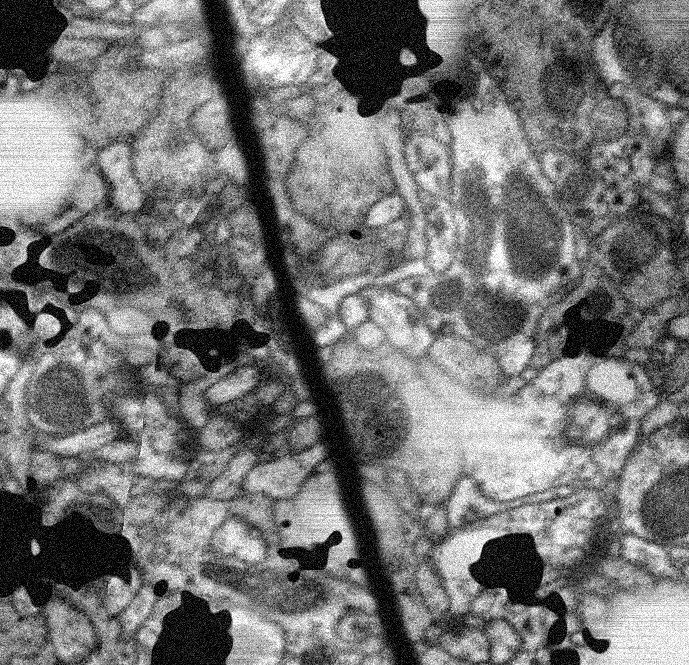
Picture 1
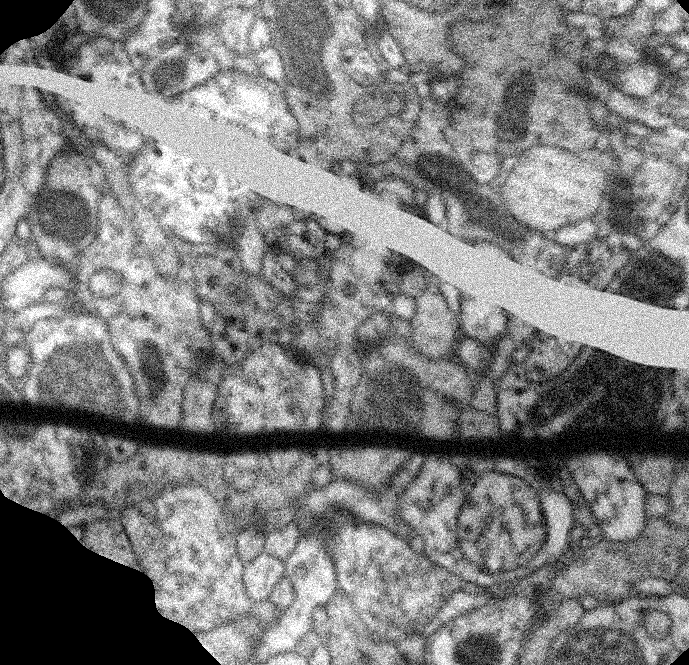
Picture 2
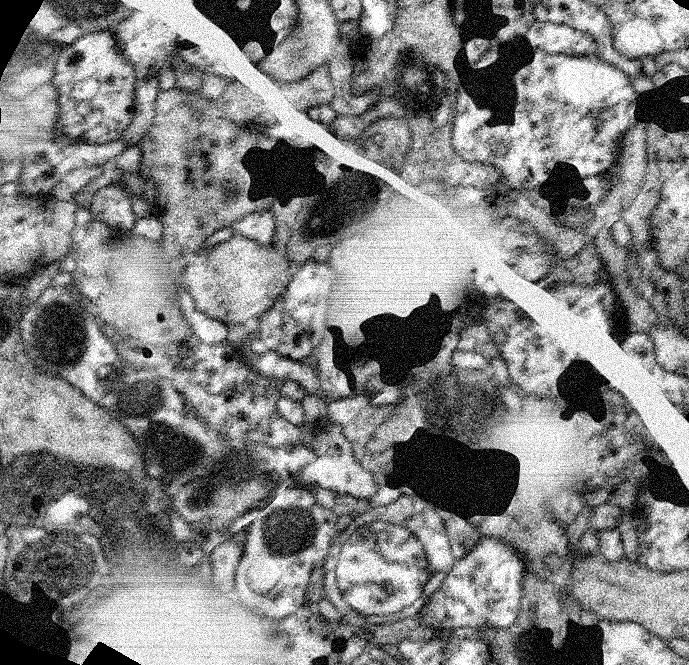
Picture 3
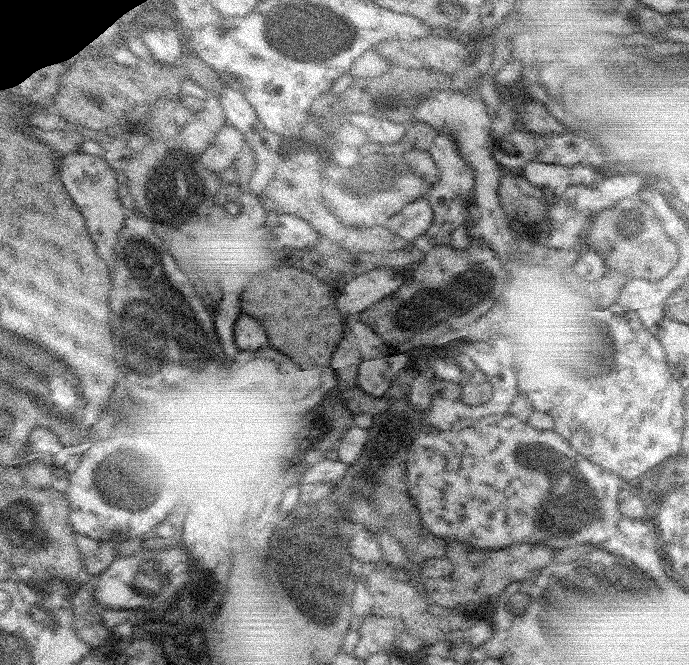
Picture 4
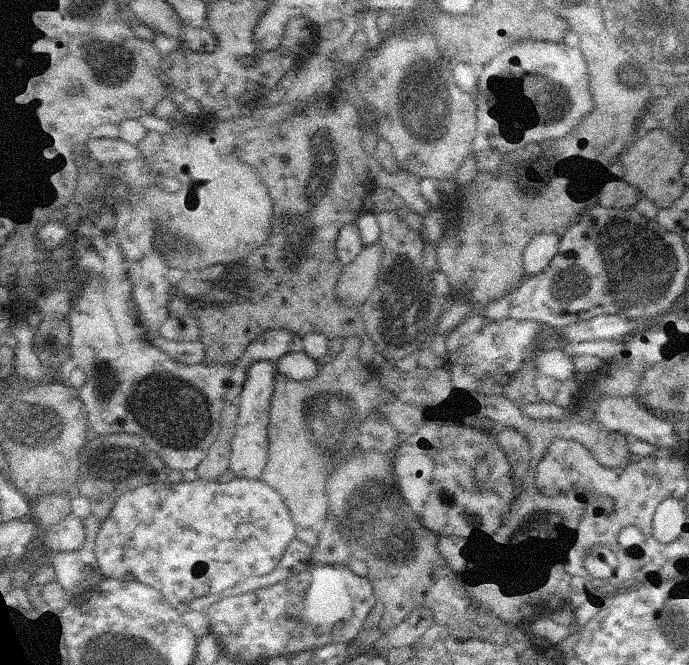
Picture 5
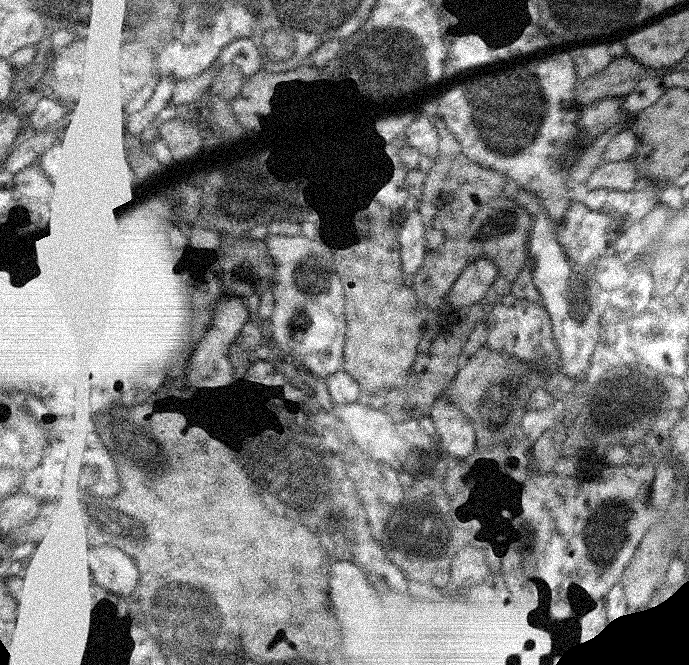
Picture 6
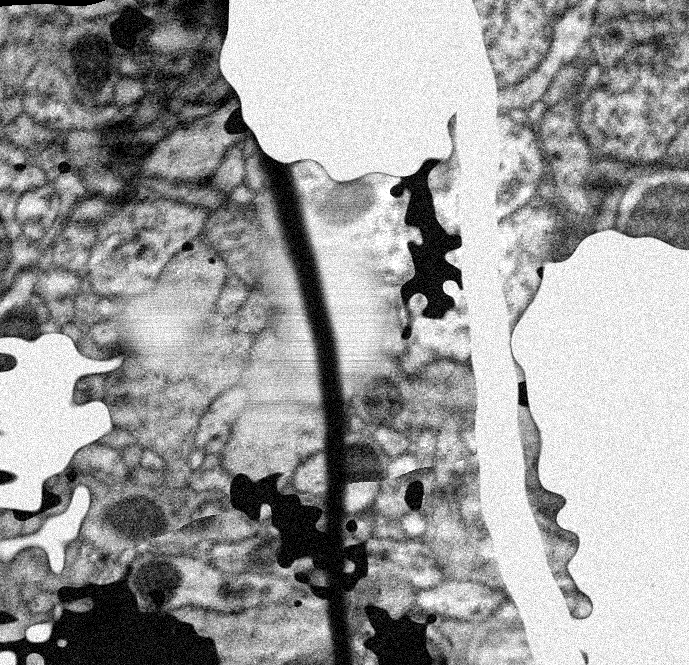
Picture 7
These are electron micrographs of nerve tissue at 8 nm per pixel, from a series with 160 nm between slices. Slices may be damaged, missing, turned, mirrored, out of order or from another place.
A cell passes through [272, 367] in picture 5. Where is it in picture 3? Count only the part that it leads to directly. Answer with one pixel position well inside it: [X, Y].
[294, 327]

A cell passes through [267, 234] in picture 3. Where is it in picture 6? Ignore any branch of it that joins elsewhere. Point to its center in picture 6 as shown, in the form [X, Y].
[458, 435]

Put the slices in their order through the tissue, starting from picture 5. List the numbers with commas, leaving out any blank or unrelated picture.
5, 1, 2, 3, 7, 4, 6

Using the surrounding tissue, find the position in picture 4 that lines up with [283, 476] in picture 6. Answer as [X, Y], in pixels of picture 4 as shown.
[135, 314]

